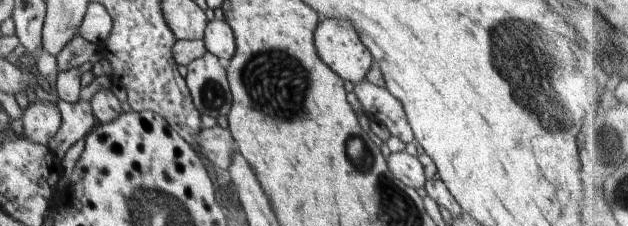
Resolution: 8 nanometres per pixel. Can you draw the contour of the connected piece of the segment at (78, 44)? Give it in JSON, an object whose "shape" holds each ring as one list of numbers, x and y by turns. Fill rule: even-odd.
{"shape":[[74,35,64,49,56,56,58,71,68,71,79,67,86,61,94,64,100,61,102,55,98,51,98,44,86,41,82,35]]}

